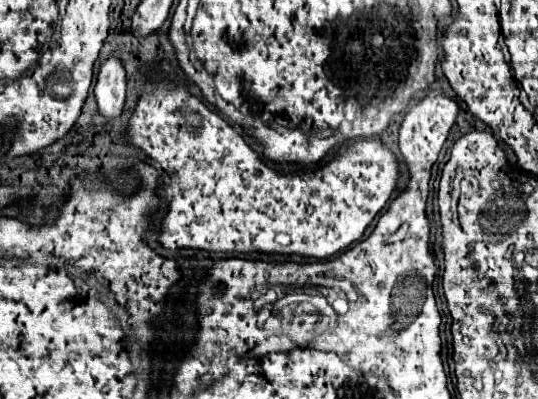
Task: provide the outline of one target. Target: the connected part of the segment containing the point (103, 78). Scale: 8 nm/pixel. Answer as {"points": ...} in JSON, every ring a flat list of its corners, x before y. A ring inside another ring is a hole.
{"points":[[109,56,101,62,97,84,95,84,95,98,99,104,99,112,107,118,121,116,125,104,125,68,123,62,115,56]]}

